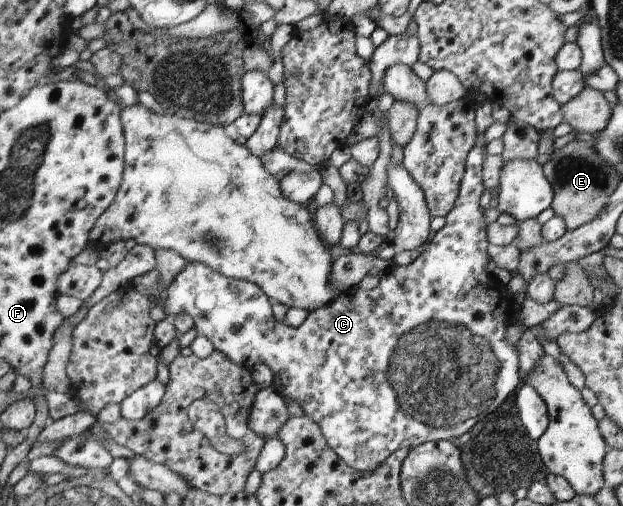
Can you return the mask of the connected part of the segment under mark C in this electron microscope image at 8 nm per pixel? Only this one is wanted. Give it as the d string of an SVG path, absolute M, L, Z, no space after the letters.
M487 99L479 104L477 112L478 142L471 150L469 159L466 161L466 174L461 184L461 192L458 194L457 204L447 214L445 226L436 232L431 242L426 243L421 249L421 254L415 262L408 265L395 265L389 270L381 272L379 285L373 289L351 289L344 291L342 296L329 305L322 306L308 313L307 318L301 326L292 327L284 321L275 321L271 306L273 302L262 287L254 282L245 281L236 278L229 278L227 275L207 266L205 262L187 262L183 272L179 272L167 290L163 290L160 301L163 304L166 316L175 318L177 314L189 314L194 322L195 330L199 336L205 336L213 344L214 348L227 356L233 364L246 366L252 369L256 364L266 364L273 372L273 388L284 398L291 398L293 402L301 402L303 413L309 415L322 428L329 445L339 454L343 462L348 463L355 470L371 472L378 468L382 462L385 462L391 454L399 449L410 447L417 448L427 441L443 441L449 438L457 438L465 432L470 432L473 425L477 424L481 418L487 414L495 412L503 400L513 394L513 388L517 388L521 376L519 376L519 353L518 346L513 346L507 336L507 324L509 320L515 318L511 314L512 296L508 292L499 296L499 279L493 278L487 274L487 234L485 234L485 216L481 210L481 194L483 194L483 176L481 176L481 164L486 160L487 144L485 143L485 131L493 124L492 117L493 102Z

